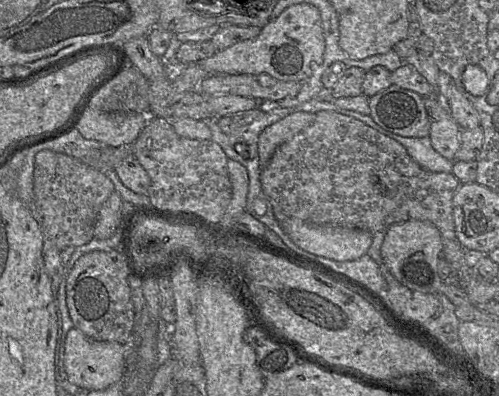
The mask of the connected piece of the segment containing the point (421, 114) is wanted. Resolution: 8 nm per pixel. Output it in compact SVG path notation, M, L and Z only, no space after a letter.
M392 84L369 98L370 116L382 128L402 137L427 137L430 121L424 97Z

